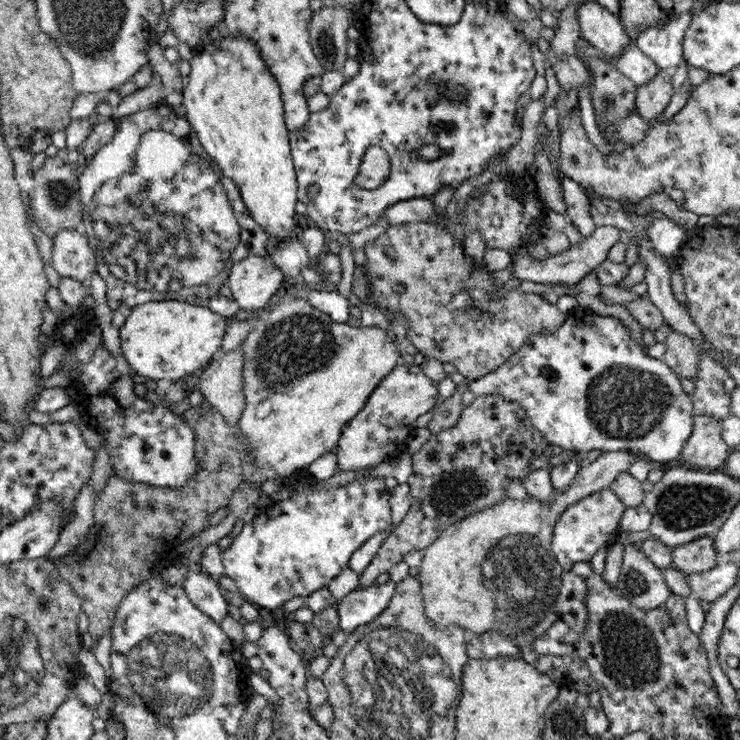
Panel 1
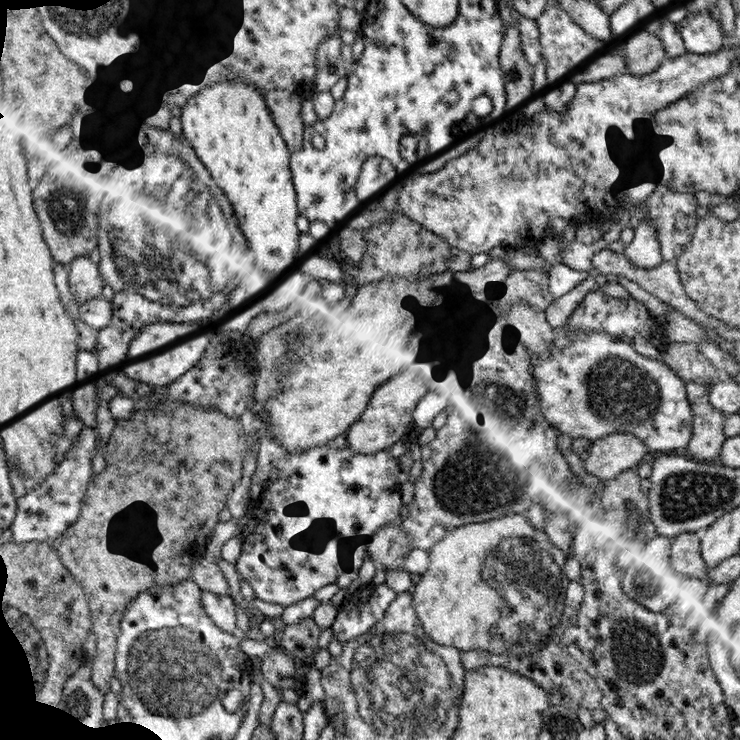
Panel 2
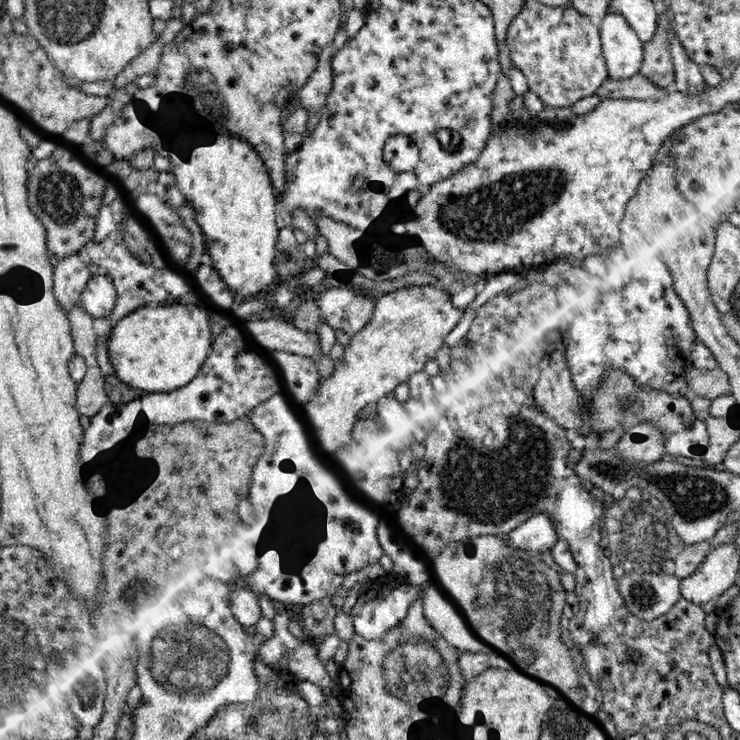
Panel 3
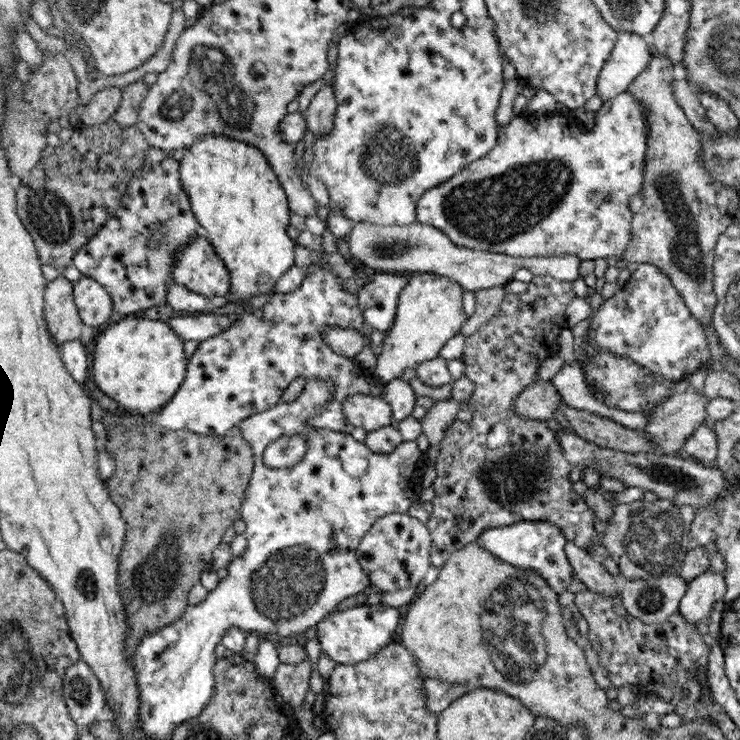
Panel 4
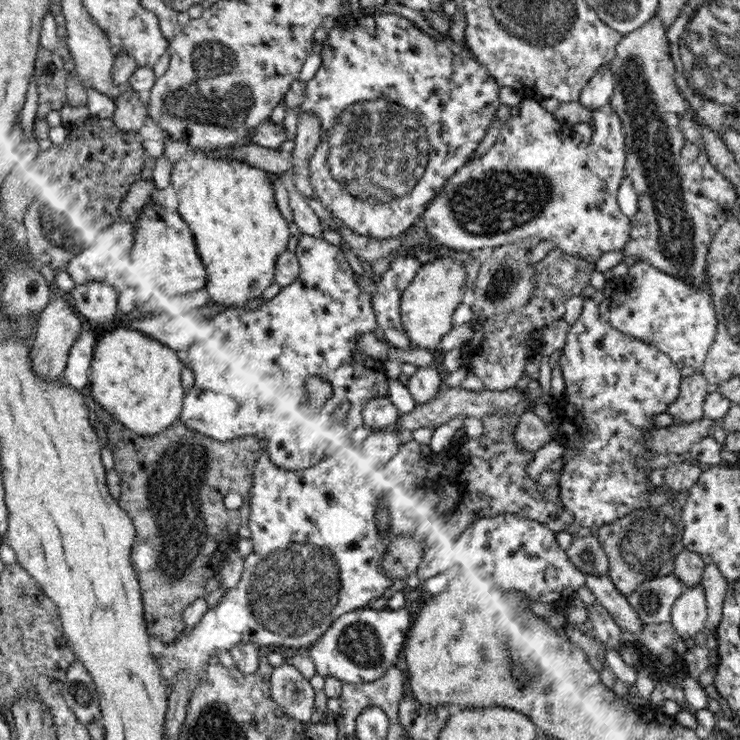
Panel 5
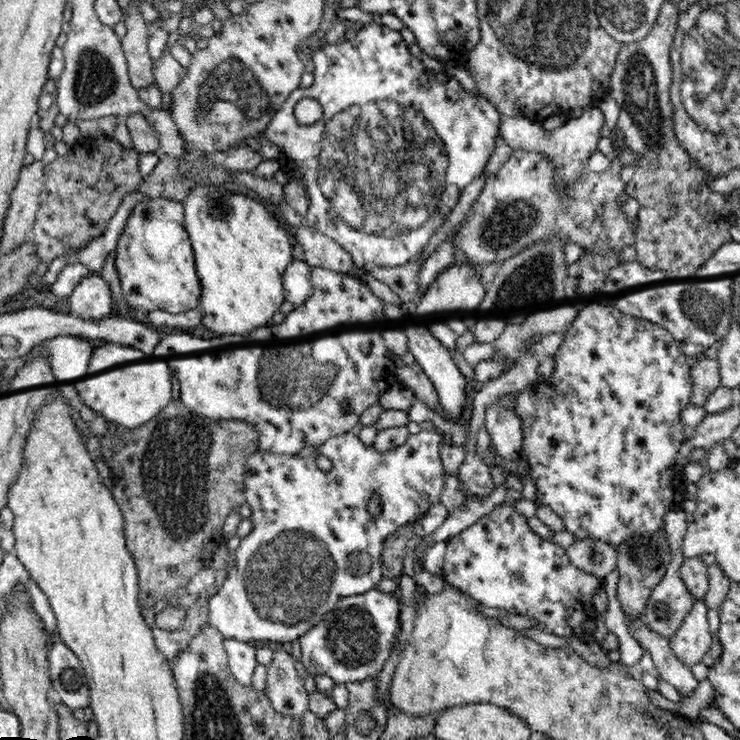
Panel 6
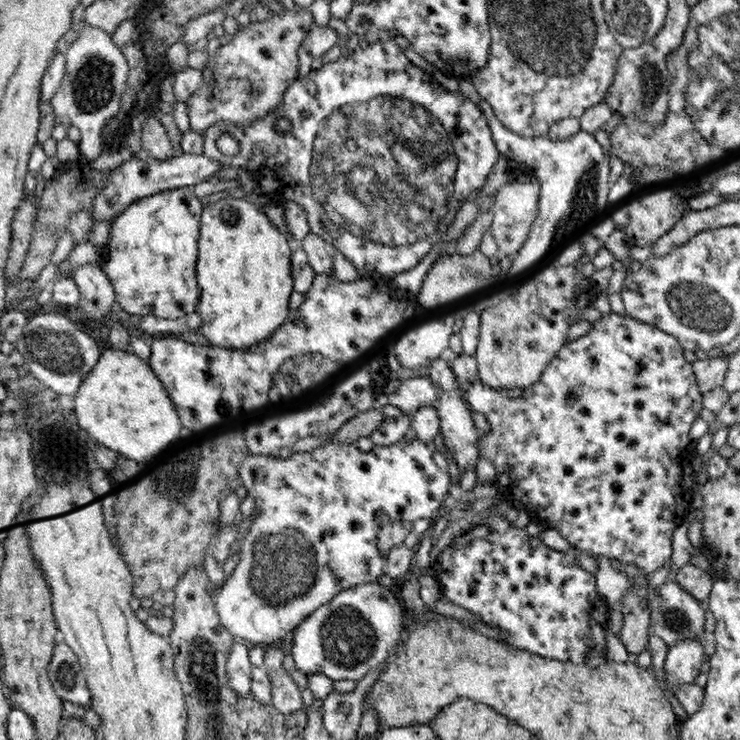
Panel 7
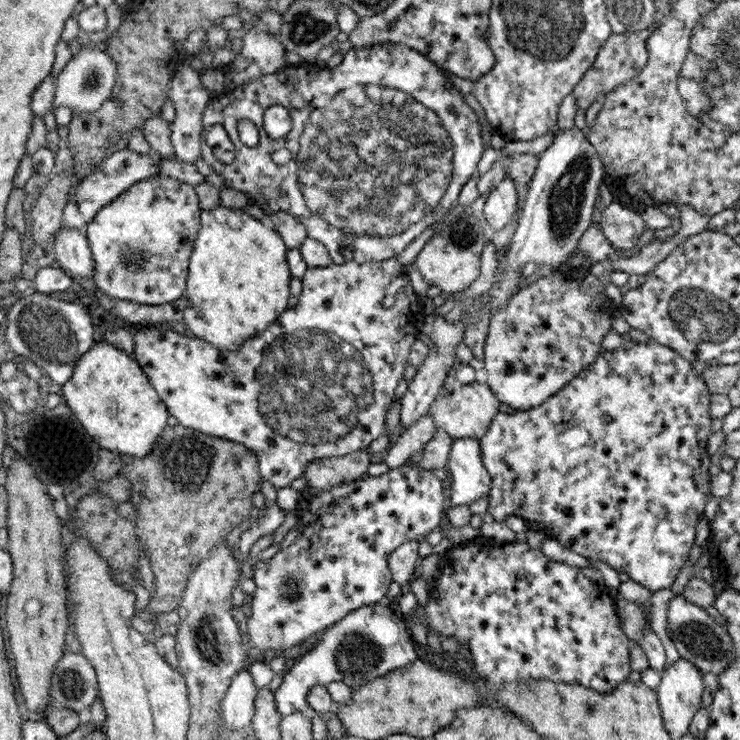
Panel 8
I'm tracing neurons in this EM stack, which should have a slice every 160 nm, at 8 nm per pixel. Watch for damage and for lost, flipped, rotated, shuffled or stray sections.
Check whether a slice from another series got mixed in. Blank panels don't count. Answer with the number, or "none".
none

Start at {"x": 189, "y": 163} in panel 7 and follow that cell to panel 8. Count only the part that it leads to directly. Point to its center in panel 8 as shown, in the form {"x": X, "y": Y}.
{"x": 119, "y": 171}

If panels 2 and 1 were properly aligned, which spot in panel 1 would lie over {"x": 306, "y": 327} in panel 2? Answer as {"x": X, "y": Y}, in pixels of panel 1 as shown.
{"x": 307, "y": 336}

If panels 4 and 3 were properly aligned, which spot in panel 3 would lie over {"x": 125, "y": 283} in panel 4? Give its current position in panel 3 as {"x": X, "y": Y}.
{"x": 133, "y": 274}

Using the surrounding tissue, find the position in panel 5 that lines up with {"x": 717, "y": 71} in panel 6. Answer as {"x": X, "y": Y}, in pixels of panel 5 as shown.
{"x": 710, "y": 56}

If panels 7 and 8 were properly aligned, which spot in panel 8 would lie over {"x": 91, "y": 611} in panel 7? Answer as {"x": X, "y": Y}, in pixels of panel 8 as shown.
{"x": 96, "y": 620}

